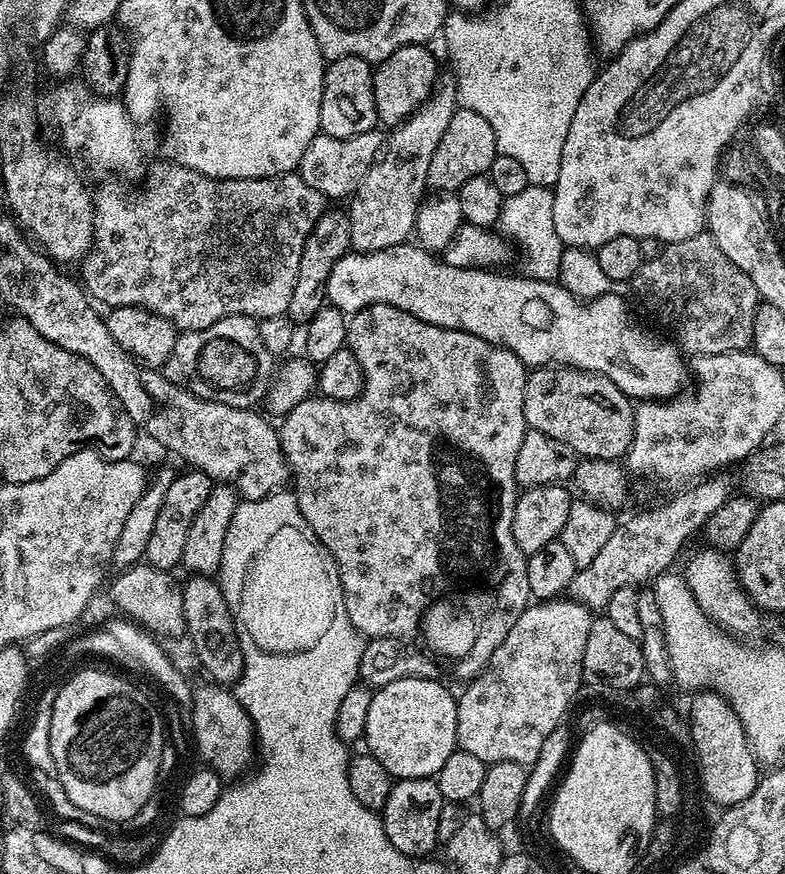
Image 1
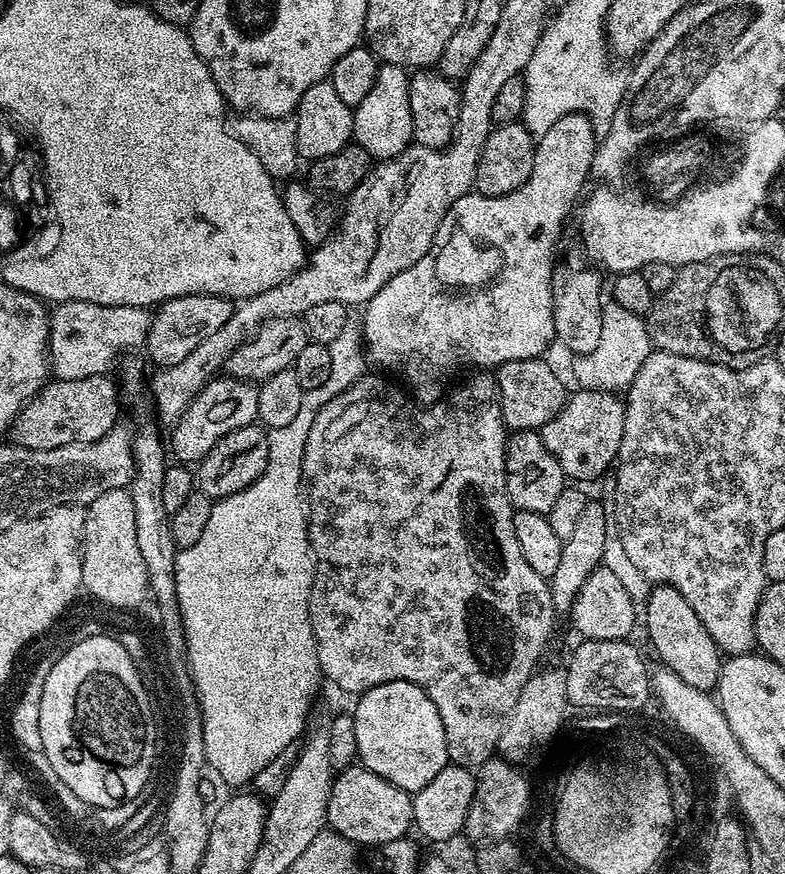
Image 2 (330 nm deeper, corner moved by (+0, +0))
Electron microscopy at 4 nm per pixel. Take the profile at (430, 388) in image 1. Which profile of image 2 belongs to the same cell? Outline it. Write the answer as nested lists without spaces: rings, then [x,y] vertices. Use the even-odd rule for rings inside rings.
[[[484,370],[472,375],[476,376],[470,377],[461,388],[454,389],[452,396],[445,400],[437,399],[428,407],[412,405],[408,401],[409,393],[403,387],[395,388],[391,384],[393,381],[383,375],[361,376],[342,394],[326,402],[326,406],[322,406],[314,418],[314,426],[310,428],[306,450],[302,454],[302,470],[306,481],[308,537],[316,562],[316,576],[312,580],[308,603],[308,621],[314,630],[323,679],[353,694],[399,680],[418,686],[427,694],[430,702],[434,702],[442,718],[449,761],[463,768],[479,770],[486,761],[497,755],[502,726],[514,711],[514,702],[518,702],[522,686],[526,686],[533,672],[537,671],[541,663],[540,655],[552,636],[552,619],[557,619],[558,614],[552,609],[549,581],[534,574],[514,535],[514,509],[506,490],[506,446],[510,432],[504,426],[496,377]]]

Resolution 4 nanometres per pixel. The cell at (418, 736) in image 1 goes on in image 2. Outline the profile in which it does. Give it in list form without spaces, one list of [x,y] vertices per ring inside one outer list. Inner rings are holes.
[[[386,682],[359,693],[352,716],[358,734],[358,760],[374,774],[386,778],[409,794],[414,794],[450,763],[446,750],[446,730],[430,698],[410,682]]]

